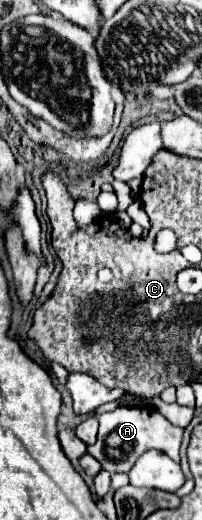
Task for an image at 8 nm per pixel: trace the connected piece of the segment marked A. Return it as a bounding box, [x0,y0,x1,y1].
[88,407,182,471]

